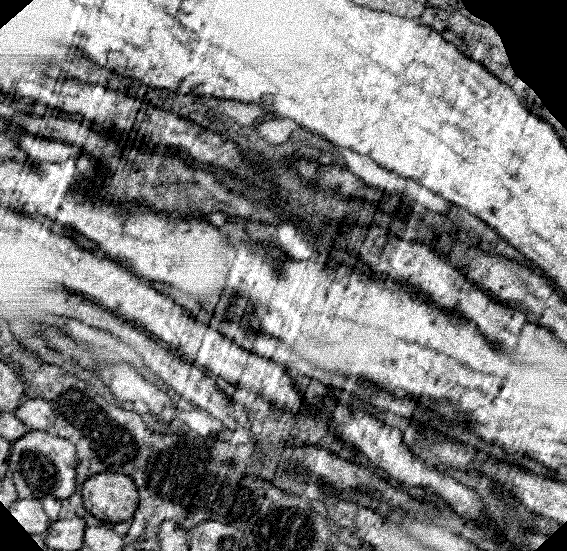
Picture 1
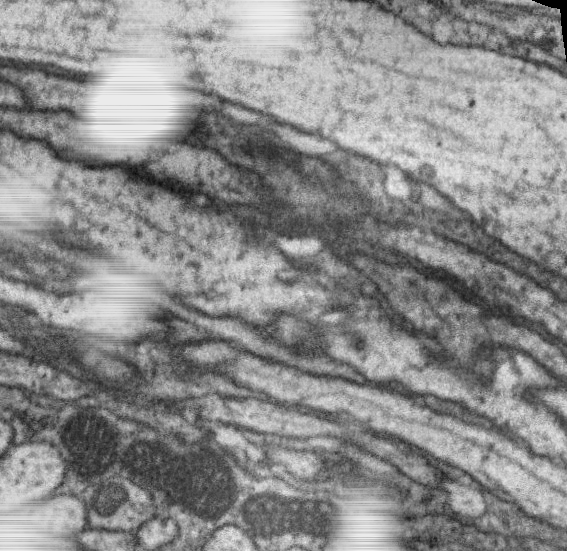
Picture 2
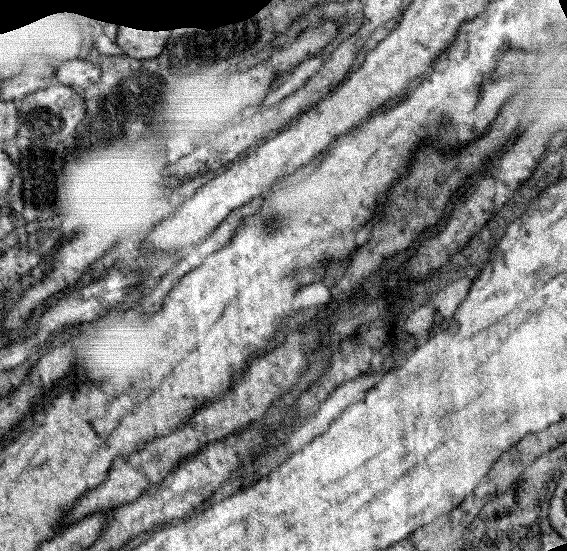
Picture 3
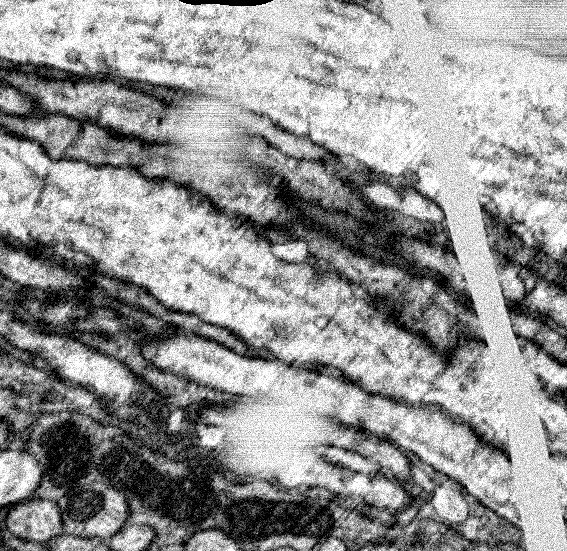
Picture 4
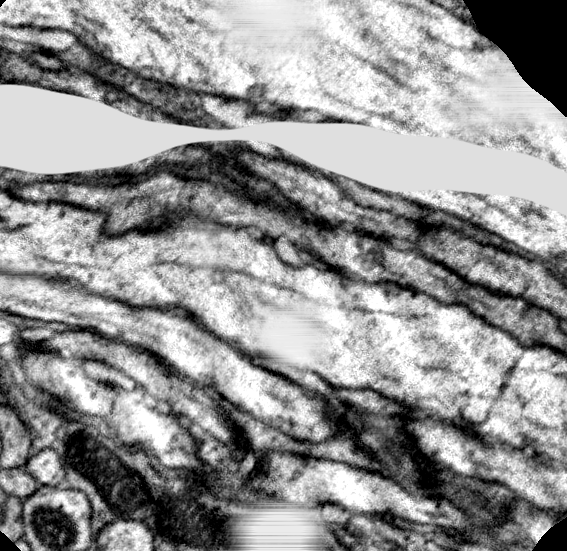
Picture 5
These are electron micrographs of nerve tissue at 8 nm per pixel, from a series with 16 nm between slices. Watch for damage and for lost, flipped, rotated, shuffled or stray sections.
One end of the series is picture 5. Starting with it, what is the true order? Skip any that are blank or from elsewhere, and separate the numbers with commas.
5, 4, 3, 1, 2

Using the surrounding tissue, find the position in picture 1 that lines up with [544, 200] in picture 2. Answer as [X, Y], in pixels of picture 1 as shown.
[169, 29]

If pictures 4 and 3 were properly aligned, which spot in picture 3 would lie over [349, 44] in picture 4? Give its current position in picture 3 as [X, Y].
[433, 474]

